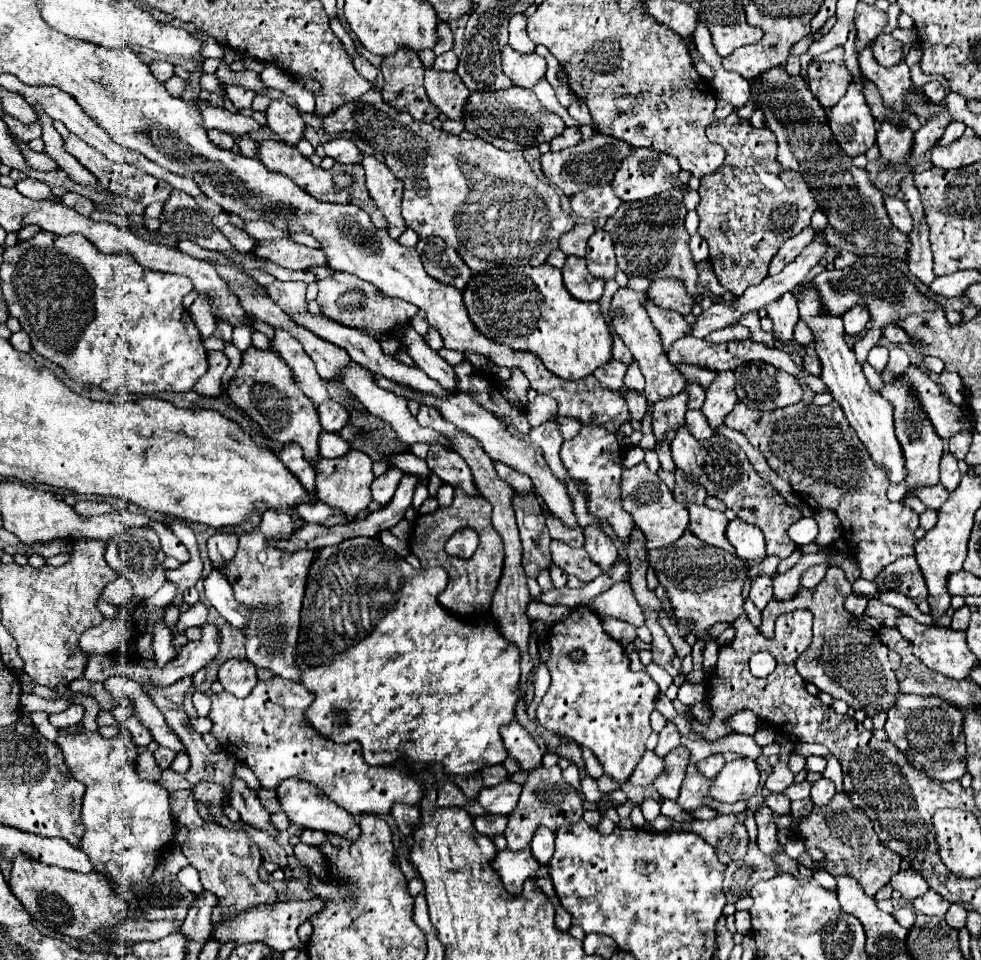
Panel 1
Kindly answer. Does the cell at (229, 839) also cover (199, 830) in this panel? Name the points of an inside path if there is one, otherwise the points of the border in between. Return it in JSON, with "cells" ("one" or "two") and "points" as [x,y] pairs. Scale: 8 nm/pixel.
{"cells":"one","points":[[213,838]]}

